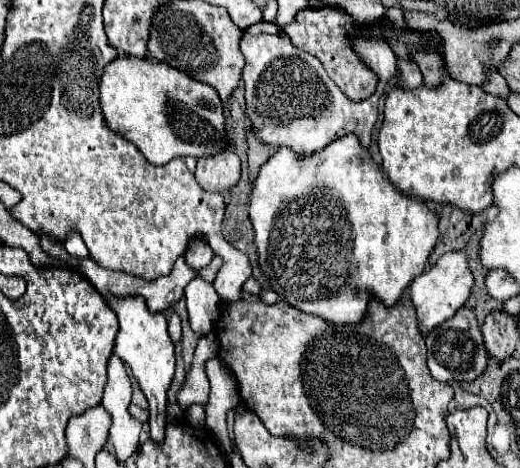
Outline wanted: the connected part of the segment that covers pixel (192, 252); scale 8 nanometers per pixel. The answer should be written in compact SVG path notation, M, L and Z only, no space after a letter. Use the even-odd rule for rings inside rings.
M194 240L190 246L188 246L188 250L186 250L186 264L192 268L192 270L200 270L200 268L204 268L204 266L208 266L210 264L210 260L212 260L212 250L210 250L210 246L204 242L204 240Z

